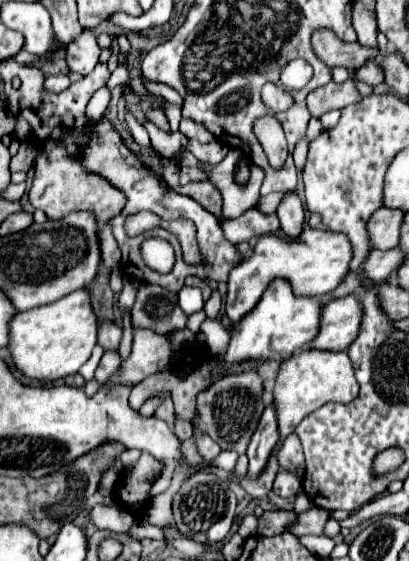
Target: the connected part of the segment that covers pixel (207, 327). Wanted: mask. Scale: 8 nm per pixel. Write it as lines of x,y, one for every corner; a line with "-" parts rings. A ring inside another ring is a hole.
207,317
207,319
201,323
201,329
199,329
199,331
207,337
207,345
209,345
209,349
211,349
213,353
225,351
227,341
229,341
229,335
227,335
225,327
223,327
217,319
209,319
209,317

